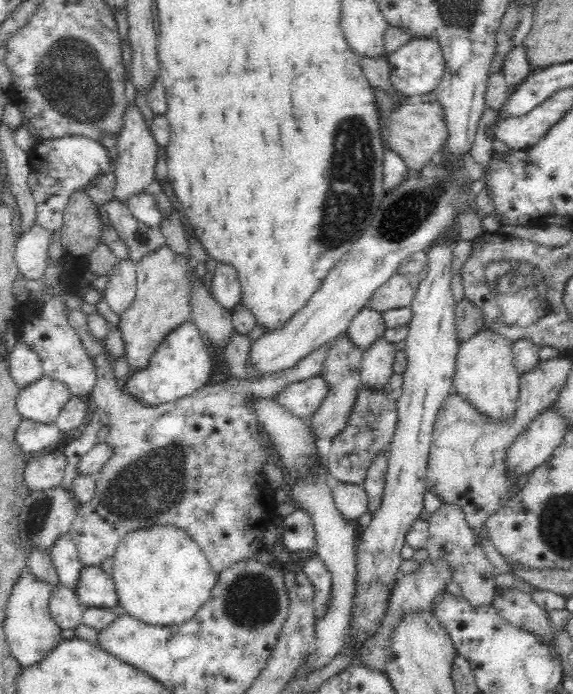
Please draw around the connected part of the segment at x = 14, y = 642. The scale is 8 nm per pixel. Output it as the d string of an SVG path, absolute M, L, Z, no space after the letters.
M25 568L12 585L3 625L11 653L22 667L43 659L62 640L61 628L55 625L49 613L50 589L46 580L34 576L32 571Z

